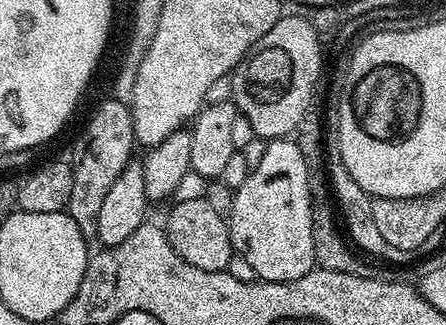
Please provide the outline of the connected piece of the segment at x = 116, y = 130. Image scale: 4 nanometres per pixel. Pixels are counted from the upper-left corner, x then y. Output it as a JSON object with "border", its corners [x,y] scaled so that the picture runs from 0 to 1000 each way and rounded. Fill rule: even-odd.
{"border":[[[242,302],[224,320],[202,363],[191,400],[168,431],[168,492],[159,505],[164,523],[164,597],[155,597],[148,655],[173,683],[173,708],[197,732],[211,729],[217,708],[217,668],[226,634],[235,625],[235,597],[262,560],[271,523],[296,502],[294,452],[305,452],[303,403],[291,329],[278,311]]]}

